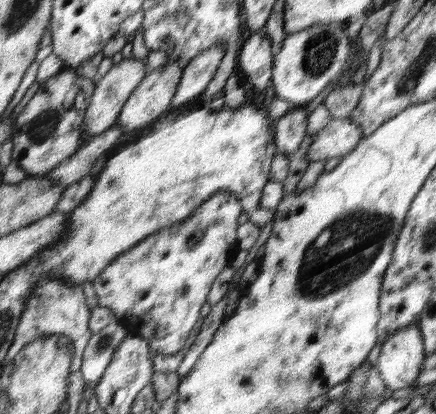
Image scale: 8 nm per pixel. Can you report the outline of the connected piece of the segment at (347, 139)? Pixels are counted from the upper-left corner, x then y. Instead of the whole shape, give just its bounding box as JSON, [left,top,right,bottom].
[308,119,364,163]

